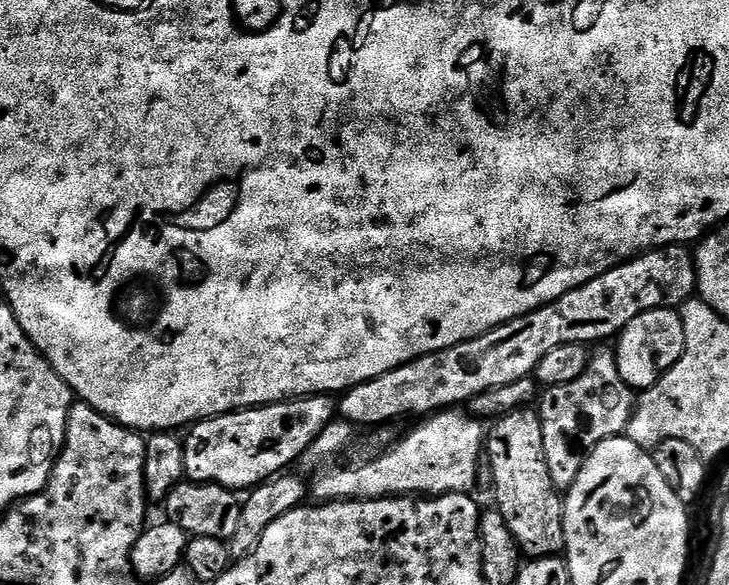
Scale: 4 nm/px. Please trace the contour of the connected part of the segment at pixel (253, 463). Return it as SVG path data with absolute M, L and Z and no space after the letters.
M331 395L301 396L299 400L284 400L280 404L262 404L258 408L241 408L223 416L210 416L187 429L184 441L184 474L193 484L217 484L233 490L251 490L257 484L283 473L308 447L318 439L322 430L338 416L338 404Z

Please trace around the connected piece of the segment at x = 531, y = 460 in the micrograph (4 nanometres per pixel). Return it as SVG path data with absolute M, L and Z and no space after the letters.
M525 406L523 408L515 408L512 412L507 412L495 421L493 428L489 427L486 432L486 452L488 448L488 468L492 471L492 488L496 491L496 502L494 508L502 514L509 526L513 538L517 542L517 546L521 553L528 558L539 558L542 556L559 557L564 550L564 501L562 499L561 489L554 486L554 482L550 478L550 466L546 466L546 450L542 446L542 422L540 421L540 413L535 407Z

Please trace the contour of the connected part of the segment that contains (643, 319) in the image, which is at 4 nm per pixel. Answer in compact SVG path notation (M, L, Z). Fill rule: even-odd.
M655 308L631 320L617 335L614 344L618 374L635 392L641 392L661 379L685 349L685 330L679 313L671 308Z

